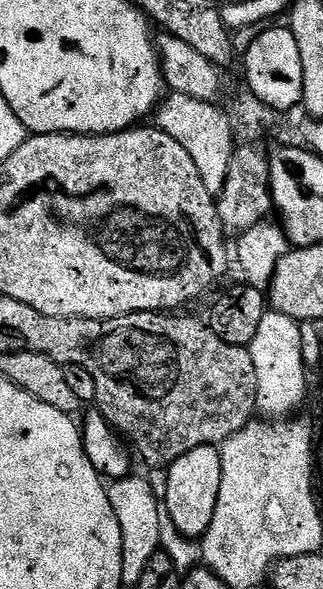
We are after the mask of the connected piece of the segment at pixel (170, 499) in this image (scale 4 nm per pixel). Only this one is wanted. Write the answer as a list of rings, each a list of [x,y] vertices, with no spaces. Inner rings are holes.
[[[215,445],[194,447],[194,451],[186,451],[172,466],[172,478],[162,489],[162,505],[166,510],[167,520],[184,537],[203,538],[210,527],[210,519],[214,519],[214,507],[218,507],[218,487],[222,487],[222,459],[219,448]]]

